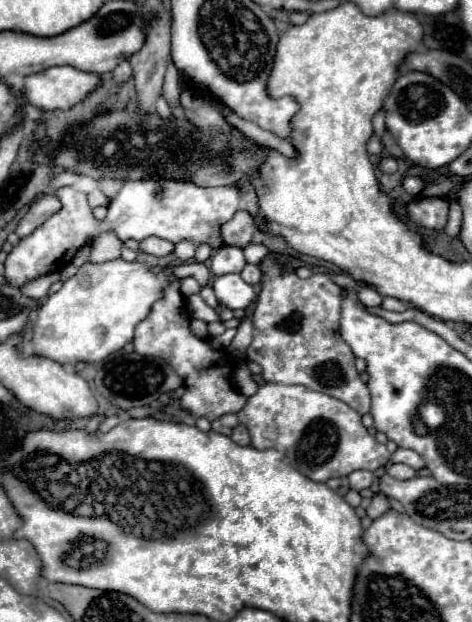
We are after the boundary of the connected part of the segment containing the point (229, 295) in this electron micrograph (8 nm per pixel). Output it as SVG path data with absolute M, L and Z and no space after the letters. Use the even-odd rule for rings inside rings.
M221 275L213 283L219 303L229 309L245 309L255 299L255 289L247 285L241 275Z

